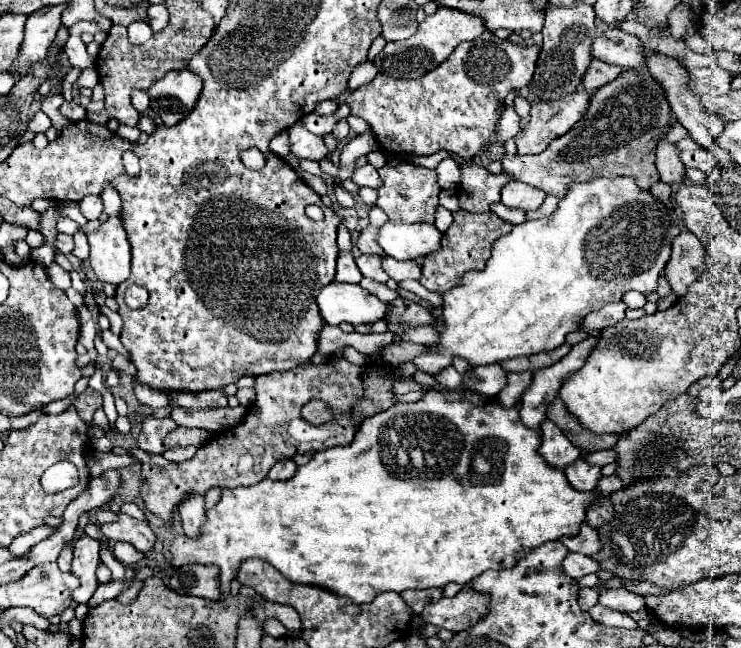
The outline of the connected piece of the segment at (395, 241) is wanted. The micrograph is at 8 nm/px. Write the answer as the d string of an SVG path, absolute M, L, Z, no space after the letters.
M386 221L378 229L376 241L394 259L418 259L434 253L440 247L440 237L442 233L434 225Z

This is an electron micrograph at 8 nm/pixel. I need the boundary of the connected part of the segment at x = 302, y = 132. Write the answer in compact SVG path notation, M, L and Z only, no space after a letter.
M298 121L296 125L292 125L288 129L288 139L290 139L290 151L298 157L298 159L312 159L312 161L320 161L322 157L326 157L328 149L322 141L322 137L310 133L302 121Z

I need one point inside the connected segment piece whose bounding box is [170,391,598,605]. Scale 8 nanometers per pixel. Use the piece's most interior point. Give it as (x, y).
(353, 523)

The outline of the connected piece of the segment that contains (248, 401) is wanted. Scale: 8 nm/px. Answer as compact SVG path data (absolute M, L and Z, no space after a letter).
M240 388L236 393L236 397L240 405L249 407L254 403L256 393L254 388Z

